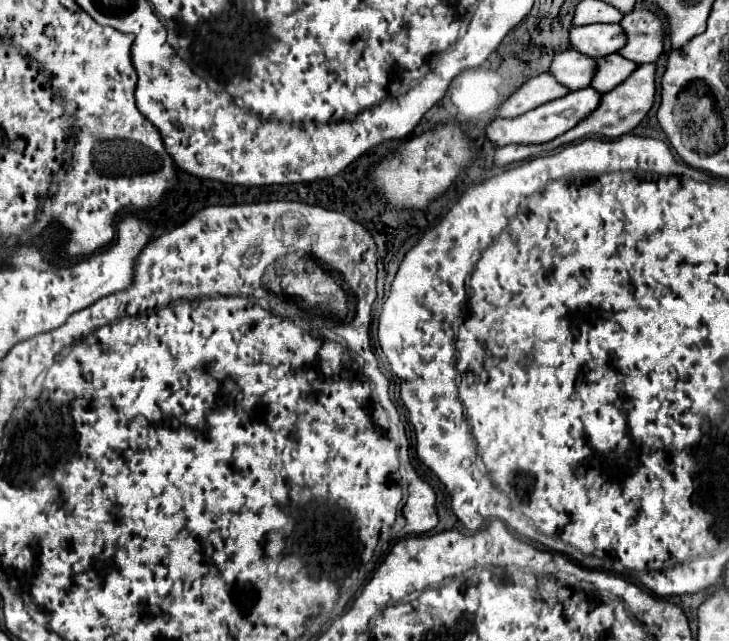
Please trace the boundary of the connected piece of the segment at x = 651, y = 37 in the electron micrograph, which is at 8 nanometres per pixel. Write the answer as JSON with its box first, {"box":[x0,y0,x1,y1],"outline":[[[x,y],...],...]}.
{"box":[620,8,666,64],"outline":[[[636,8],[624,16],[620,22],[624,28],[628,42],[620,50],[620,54],[636,64],[656,62],[664,52],[664,36],[666,26],[664,18],[648,8]]]}

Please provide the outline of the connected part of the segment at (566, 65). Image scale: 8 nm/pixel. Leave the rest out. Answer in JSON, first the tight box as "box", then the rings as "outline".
{"box":[550,50,596,90],"outline":[[[566,50],[554,58],[550,72],[570,90],[588,88],[596,74],[596,60],[592,60],[592,56],[582,56],[582,52]]]}

